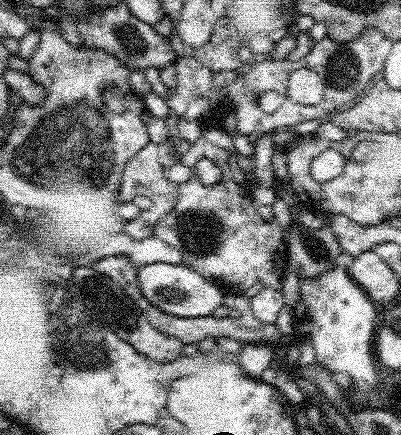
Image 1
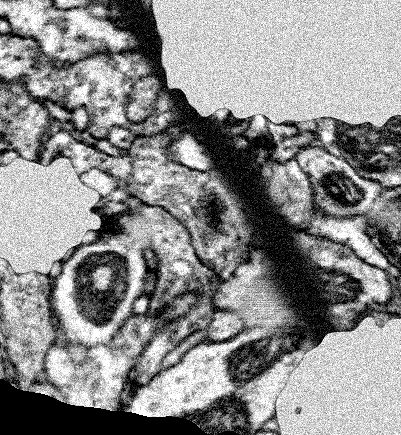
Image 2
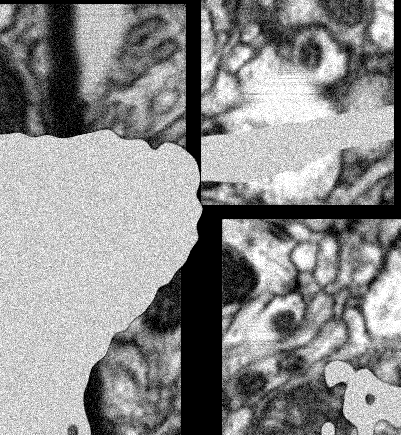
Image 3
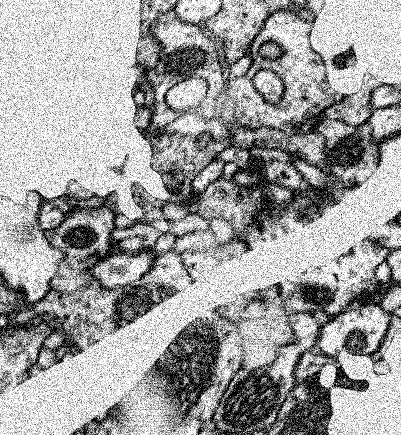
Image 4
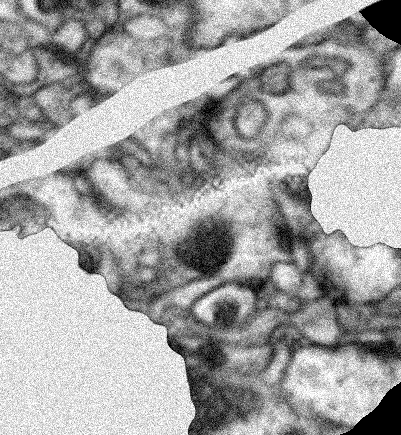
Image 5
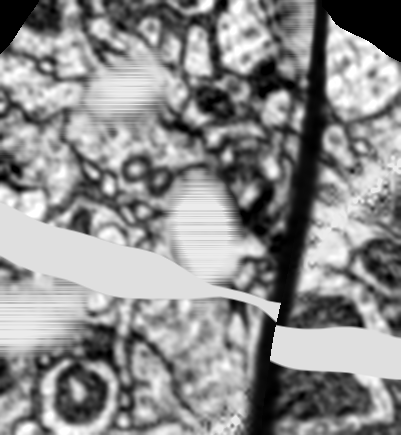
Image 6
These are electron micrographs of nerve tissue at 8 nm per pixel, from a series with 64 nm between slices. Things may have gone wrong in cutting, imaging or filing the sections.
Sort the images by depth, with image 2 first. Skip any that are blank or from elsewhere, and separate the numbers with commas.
2, 6, 4, 1, 5, 3

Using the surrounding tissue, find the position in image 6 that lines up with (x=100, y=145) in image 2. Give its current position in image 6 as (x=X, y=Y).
(x=119, y=208)

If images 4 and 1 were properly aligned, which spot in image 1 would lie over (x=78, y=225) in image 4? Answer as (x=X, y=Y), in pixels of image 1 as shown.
(x=151, y=42)

